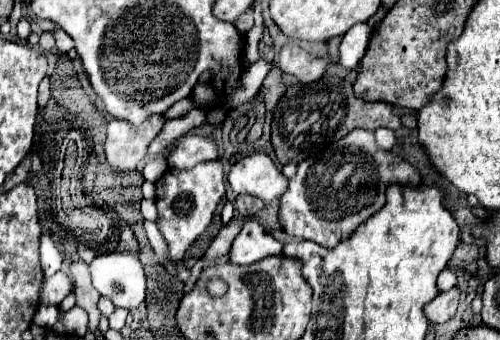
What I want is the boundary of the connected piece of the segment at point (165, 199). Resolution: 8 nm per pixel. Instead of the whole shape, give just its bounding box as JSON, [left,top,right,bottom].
[155,160,225,274]

